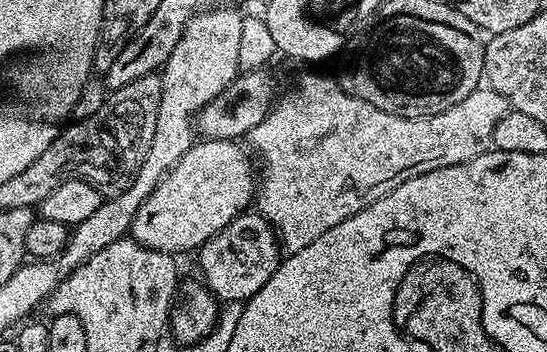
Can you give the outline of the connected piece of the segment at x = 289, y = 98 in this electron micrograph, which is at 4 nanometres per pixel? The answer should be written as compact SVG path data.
M322 73L300 74L294 89L284 93L275 100L268 115L252 127L248 142L256 157L258 152L260 162L260 212L280 234L287 254L304 251L304 247L320 239L324 231L336 227L336 223L344 223L344 219L352 219L356 211L364 211L376 203L376 199L400 187L400 183L440 167L468 163L468 159L487 152L494 140L496 123L511 110L500 91L479 87L451 109L427 113L425 117L401 117L345 93L333 76L325 77Z

